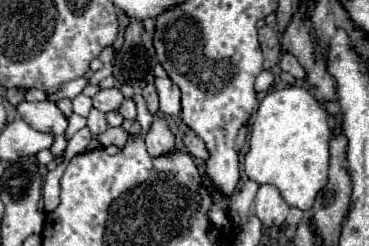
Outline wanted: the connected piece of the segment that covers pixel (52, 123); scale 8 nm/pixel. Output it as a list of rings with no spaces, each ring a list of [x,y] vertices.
[[[22,101],[18,105],[18,113],[22,115],[22,119],[36,131],[42,133],[50,133],[54,137],[54,143],[50,147],[54,161],[50,161],[46,167],[54,169],[56,165],[56,157],[60,157],[68,145],[66,141],[66,127],[68,127],[68,119],[64,117],[64,113],[58,109],[56,103],[52,101],[38,101],[38,103],[26,103]]]

